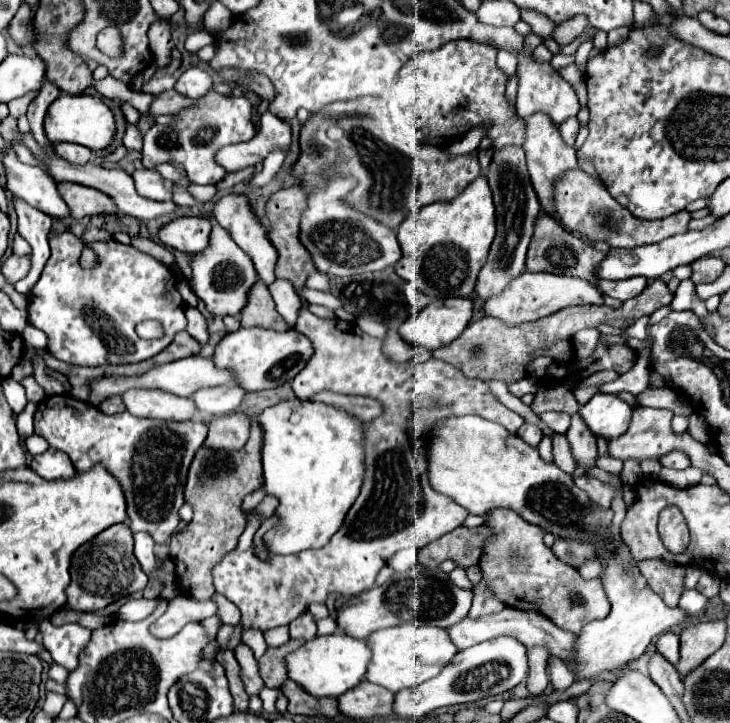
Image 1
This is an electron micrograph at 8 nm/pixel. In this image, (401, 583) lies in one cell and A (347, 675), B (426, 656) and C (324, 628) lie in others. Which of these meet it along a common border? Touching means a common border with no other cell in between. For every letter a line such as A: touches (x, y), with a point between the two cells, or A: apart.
A: touches (352, 636)
B: touches (408, 622)
C: touches (337, 623)

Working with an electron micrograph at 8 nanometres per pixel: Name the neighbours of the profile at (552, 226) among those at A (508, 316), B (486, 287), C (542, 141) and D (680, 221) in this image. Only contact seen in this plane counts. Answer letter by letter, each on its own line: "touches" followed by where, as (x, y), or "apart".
A: touches (562, 274)
B: touches (530, 240)
C: touches (548, 213)
D: touches (571, 231)

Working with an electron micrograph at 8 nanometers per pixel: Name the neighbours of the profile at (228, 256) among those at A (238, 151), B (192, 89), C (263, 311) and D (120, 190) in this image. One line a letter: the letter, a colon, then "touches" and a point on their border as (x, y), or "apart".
A: apart
B: apart
C: touches (247, 297)
D: apart

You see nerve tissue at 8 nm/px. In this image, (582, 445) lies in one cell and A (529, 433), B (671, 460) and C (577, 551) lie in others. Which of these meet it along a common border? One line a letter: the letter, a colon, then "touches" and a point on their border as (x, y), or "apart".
A: apart
B: apart
C: apart

